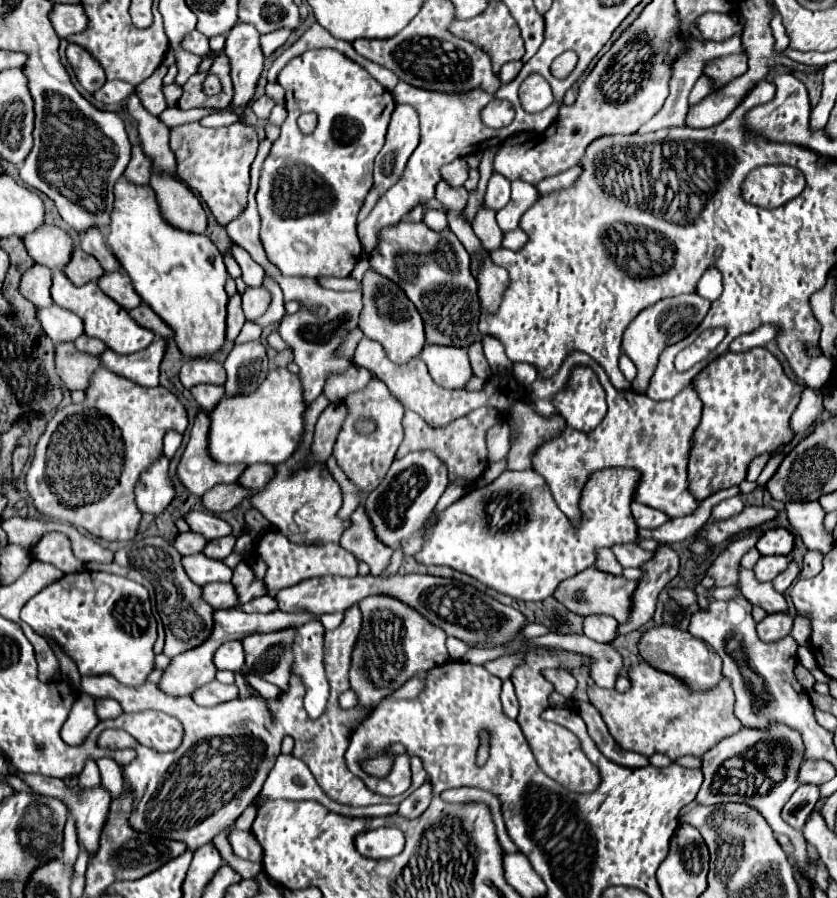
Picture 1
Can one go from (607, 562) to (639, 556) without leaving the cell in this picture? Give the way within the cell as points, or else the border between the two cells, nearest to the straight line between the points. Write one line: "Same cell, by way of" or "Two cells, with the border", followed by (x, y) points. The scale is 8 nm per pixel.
Two cells, with the border (611, 548), (611, 550), (615, 553), (617, 560), (620, 562), (620, 565), (623, 568)

